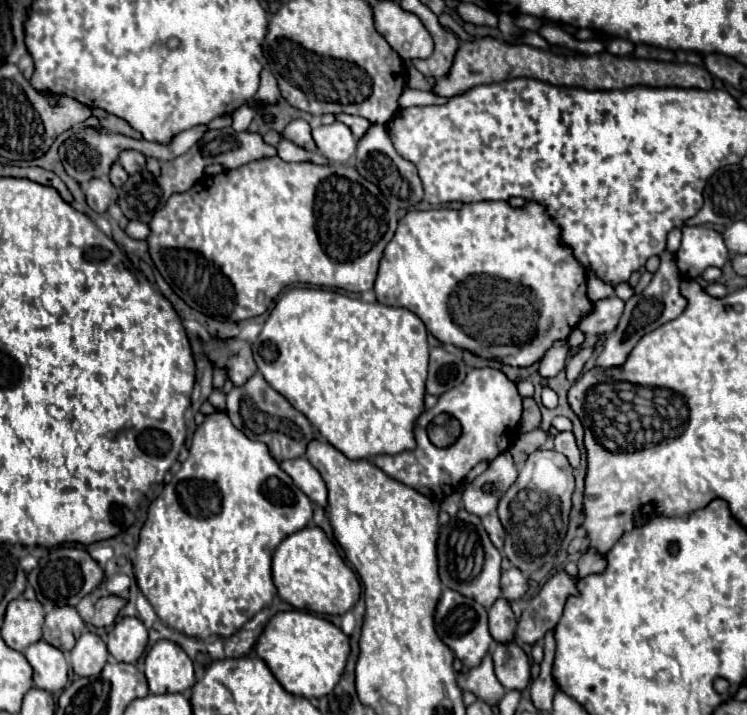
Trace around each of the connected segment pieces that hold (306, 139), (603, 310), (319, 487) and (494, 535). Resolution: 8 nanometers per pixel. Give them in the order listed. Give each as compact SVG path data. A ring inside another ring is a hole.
M293 120L293 122L285 128L283 138L293 140L293 142L299 144L301 148L307 148L307 150L311 150L311 152L317 152L317 146L315 146L315 142L313 142L313 138L311 138L311 128L309 128L309 124L307 124L305 120Z
M609 296L603 300L593 302L593 310L589 314L585 314L577 328L585 334L607 334L615 330L615 324L619 322L619 316L623 314L623 300L619 300L617 296Z
M305 456L283 460L283 462L279 462L279 466L281 466L281 470L285 470L291 476L295 486L299 486L315 504L319 504L323 508L327 506L325 482L323 482L321 474L309 464L309 460Z
M495 512L487 514L487 516L483 518L483 526L485 526L485 530L487 530L487 534L489 534L491 542L495 544L495 548L503 550L503 540L505 540L505 530L503 530L503 526L501 526L501 522L499 522L497 514L495 514Z

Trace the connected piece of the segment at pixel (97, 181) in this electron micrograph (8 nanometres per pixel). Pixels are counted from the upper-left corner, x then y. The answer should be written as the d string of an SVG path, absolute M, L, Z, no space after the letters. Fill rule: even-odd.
M107 176L93 178L87 182L85 200L91 210L107 210L111 202L117 202L117 190L107 180Z

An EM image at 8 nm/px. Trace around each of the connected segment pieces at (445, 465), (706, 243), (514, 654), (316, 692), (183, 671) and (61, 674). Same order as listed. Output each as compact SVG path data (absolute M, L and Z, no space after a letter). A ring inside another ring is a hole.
M473 368L469 370L463 384L459 384L459 388L451 388L451 392L439 396L437 404L417 418L413 428L417 442L415 450L405 450L395 456L379 454L373 456L371 462L379 466L383 472L387 472L391 478L415 488L417 492L433 500L441 500L449 496L469 474L469 470L473 470L481 460L493 460L495 456L499 456L499 452L511 446L511 442L519 434L519 420L521 396L517 392L515 382L511 382L501 370ZM441 412L455 416L463 426L463 434L449 448L437 448L427 438L427 424Z
M683 226L683 242L675 254L677 268L683 278L699 278L705 268L723 264L731 258L723 236L705 226Z
M511 640L507 644L495 642L491 656L495 662L495 674L507 690L527 688L527 684L529 684L529 656L515 640Z
M289 610L277 612L269 620L269 624L265 626L263 634L257 640L255 650L259 658L267 662L267 666L287 692L303 698L321 698L331 694L335 684L339 682L351 646L349 636L343 634L341 628L337 628L329 620L309 612Z
M159 640L147 652L145 676L153 694L185 692L195 684L191 658L171 640Z
M45 640L31 644L25 650L25 658L33 666L33 682L47 692L59 692L69 680L69 664L63 652Z

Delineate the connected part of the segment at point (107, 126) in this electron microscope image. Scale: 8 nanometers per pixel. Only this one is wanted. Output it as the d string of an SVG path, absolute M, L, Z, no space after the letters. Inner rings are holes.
M95 108L93 114L97 116L97 120L99 120L99 124L101 124L103 130L119 132L119 134L123 134L123 136L131 136L131 138L141 138L141 134L139 134L137 130L133 130L133 128L131 128L123 118L113 116L113 114L109 114L109 112L101 110L101 108Z

